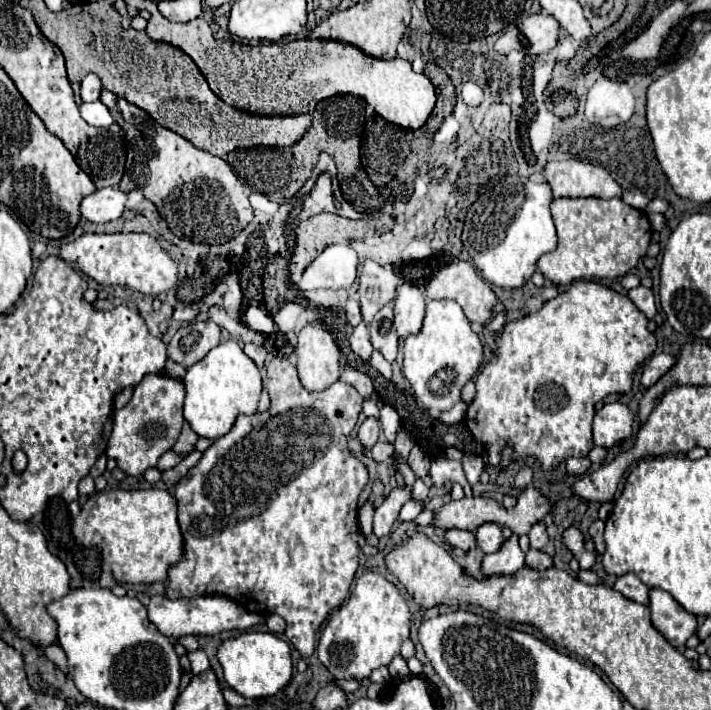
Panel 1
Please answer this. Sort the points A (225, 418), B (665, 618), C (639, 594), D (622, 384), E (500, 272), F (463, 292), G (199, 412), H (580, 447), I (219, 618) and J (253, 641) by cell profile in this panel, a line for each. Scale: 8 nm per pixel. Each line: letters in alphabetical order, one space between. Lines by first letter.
A G
B
C
D H
E
F
I
J

